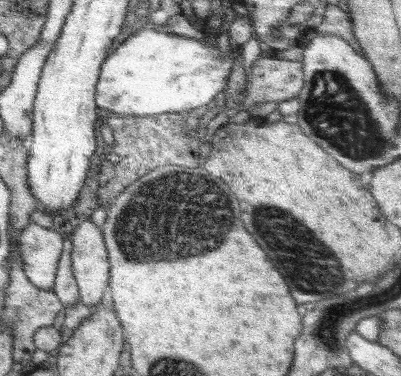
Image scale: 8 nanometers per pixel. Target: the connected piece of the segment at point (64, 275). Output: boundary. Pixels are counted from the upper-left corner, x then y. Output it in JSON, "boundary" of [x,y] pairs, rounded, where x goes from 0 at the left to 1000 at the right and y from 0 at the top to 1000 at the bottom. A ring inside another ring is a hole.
{"boundary":[[[175,630],[162,638],[162,668],[155,670],[152,697],[145,710],[145,729],[132,771],[150,803],[165,816],[197,803],[197,766],[187,747],[177,710],[177,668],[182,649]]]}

